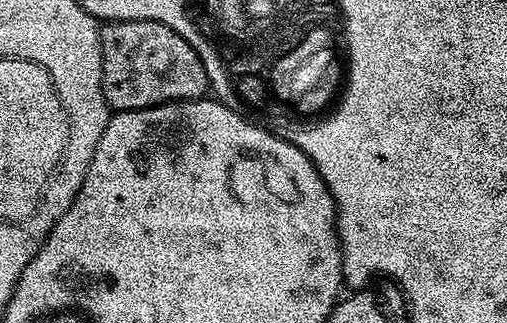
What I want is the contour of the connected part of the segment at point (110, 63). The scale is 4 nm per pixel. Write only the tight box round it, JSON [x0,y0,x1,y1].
[100,21,210,112]

